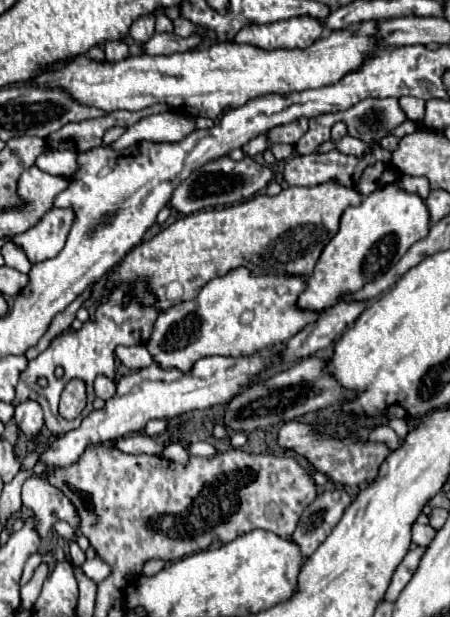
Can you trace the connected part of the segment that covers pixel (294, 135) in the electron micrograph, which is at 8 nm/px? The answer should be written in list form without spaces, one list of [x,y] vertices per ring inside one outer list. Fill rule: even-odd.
[[[298,118],[286,126],[276,126],[272,132],[268,132],[268,138],[272,144],[278,144],[278,142],[296,144],[298,138],[302,138],[302,134],[306,134],[306,130],[308,130],[308,120]]]

